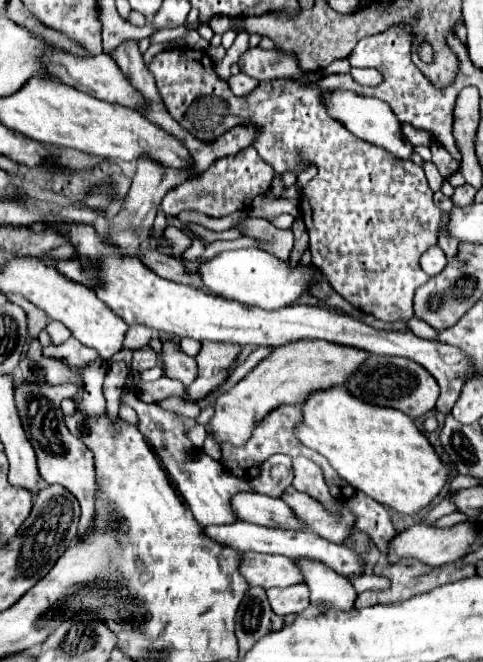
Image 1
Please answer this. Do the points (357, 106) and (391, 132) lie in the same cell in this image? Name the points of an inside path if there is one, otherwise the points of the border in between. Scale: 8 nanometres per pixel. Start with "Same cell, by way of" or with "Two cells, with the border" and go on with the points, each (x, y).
Same cell, by way of (377, 119)

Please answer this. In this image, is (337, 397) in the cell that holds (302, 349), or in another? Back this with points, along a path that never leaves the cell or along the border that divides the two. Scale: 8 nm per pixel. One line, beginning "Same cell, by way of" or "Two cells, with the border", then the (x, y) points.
Two cells, with the border (300, 406), (306, 400), (306, 397), (310, 395), (311, 392), (323, 391), (327, 388), (346, 385)

